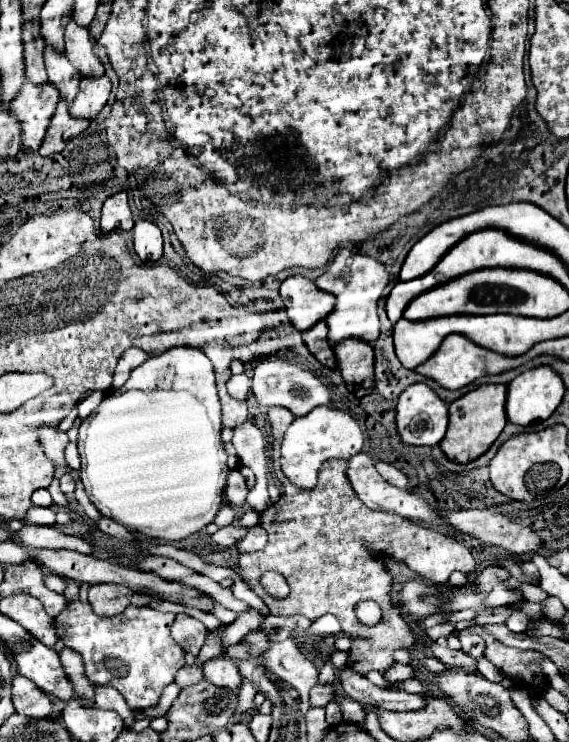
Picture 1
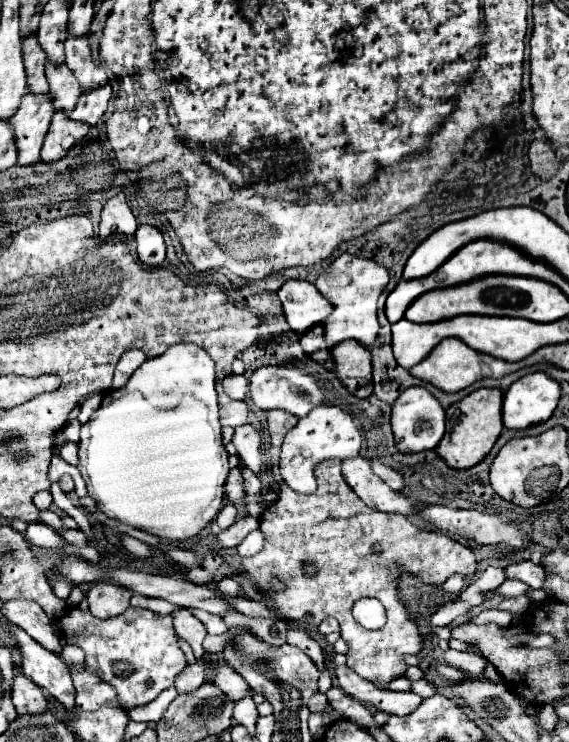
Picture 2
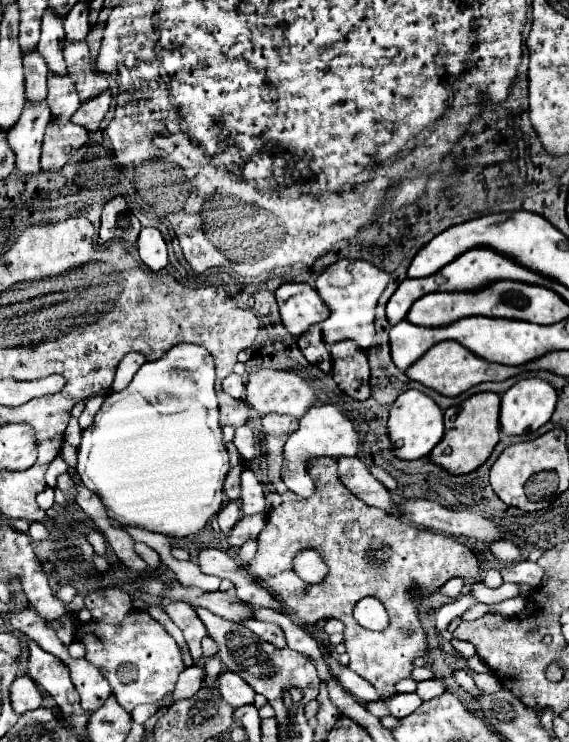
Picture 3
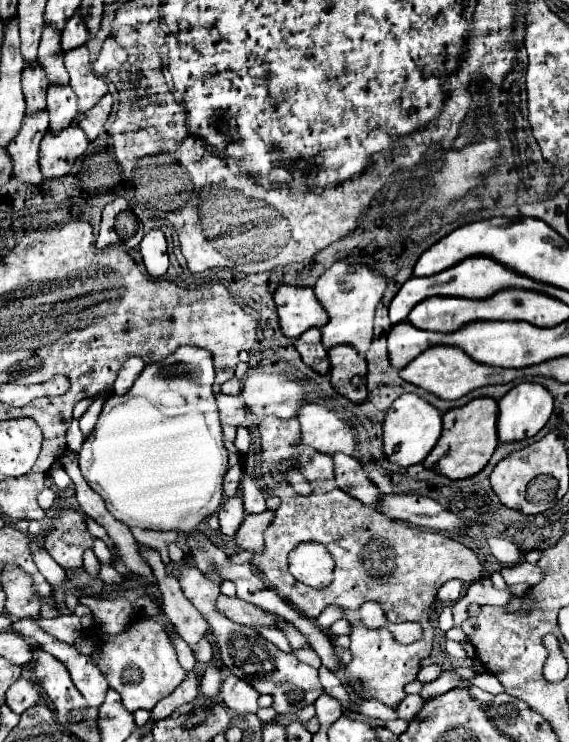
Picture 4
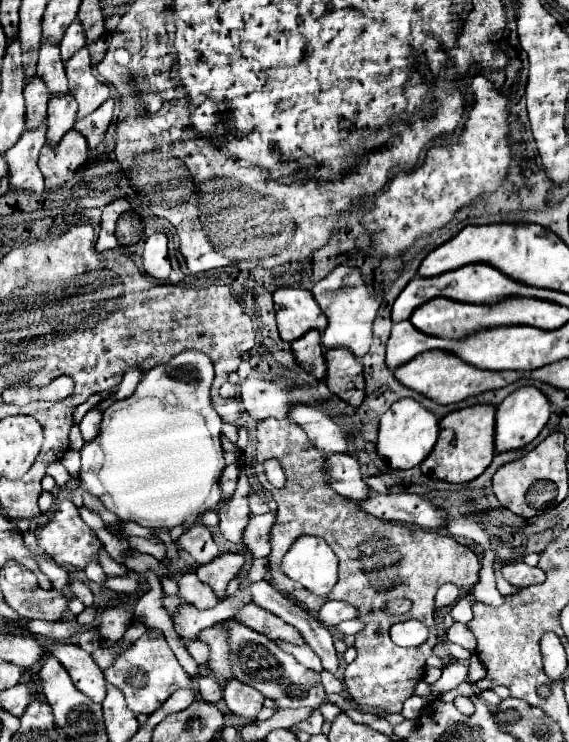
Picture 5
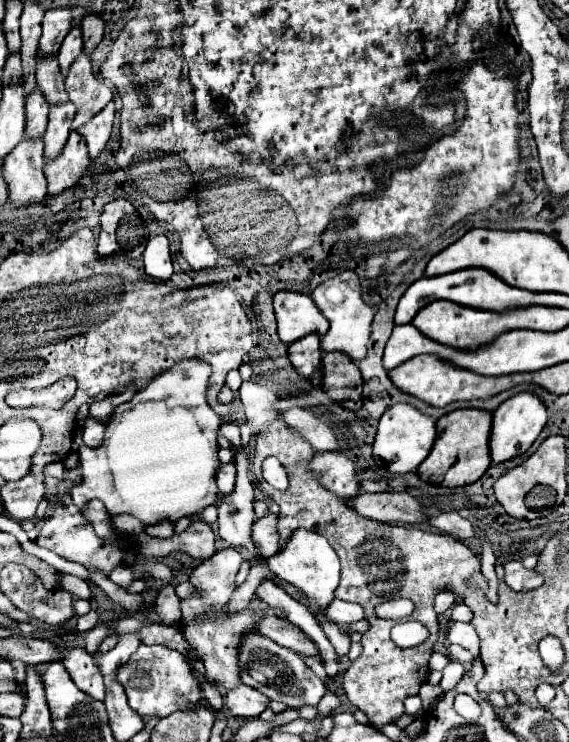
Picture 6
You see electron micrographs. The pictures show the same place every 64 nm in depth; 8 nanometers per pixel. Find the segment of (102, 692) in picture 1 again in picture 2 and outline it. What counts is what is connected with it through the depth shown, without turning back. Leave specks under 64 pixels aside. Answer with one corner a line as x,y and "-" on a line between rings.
82,670
78,674
72,672
72,680
76,686
76,704
82,710
96,710
102,708
102,704
118,702
114,688
110,688
110,684
88,670

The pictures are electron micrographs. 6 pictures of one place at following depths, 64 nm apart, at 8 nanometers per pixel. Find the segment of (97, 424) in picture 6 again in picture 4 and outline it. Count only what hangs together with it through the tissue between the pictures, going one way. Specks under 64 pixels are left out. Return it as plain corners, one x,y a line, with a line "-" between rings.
94,398
94,402
90,404
90,408
82,414
82,418
80,418
80,430
84,432
84,436
88,436
88,430
94,428
96,418
98,418
98,414
102,410
102,404
104,404
102,398

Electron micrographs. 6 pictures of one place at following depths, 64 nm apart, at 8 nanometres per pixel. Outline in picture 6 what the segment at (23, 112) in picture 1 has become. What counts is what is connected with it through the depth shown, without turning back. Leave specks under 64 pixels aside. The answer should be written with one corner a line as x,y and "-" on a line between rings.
24,138
16,148
10,152
10,156
4,158
4,180
8,184
10,200
16,202
16,206
34,204
46,198
46,178
42,172
42,152
44,152
44,140
42,138

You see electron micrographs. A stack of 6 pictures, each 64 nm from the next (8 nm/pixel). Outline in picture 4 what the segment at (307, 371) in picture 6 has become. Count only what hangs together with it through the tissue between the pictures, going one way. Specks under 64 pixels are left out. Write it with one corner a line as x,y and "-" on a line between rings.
310,328
306,334
302,334
300,338
296,338
294,346
300,352
302,360
312,370
316,370
318,374
328,374
330,360
328,360
328,352
324,350
324,346
320,342
320,330
318,328

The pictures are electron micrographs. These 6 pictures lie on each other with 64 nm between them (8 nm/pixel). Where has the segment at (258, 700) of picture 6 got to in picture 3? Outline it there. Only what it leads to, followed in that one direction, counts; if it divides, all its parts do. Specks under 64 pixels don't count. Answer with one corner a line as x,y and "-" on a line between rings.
230,670
220,672
216,684
218,684
218,690
220,690
220,694
224,696
224,700
226,700
230,706
234,706
234,708
254,702
254,694
256,694
256,692
254,692
238,674
234,674
234,672
230,672

